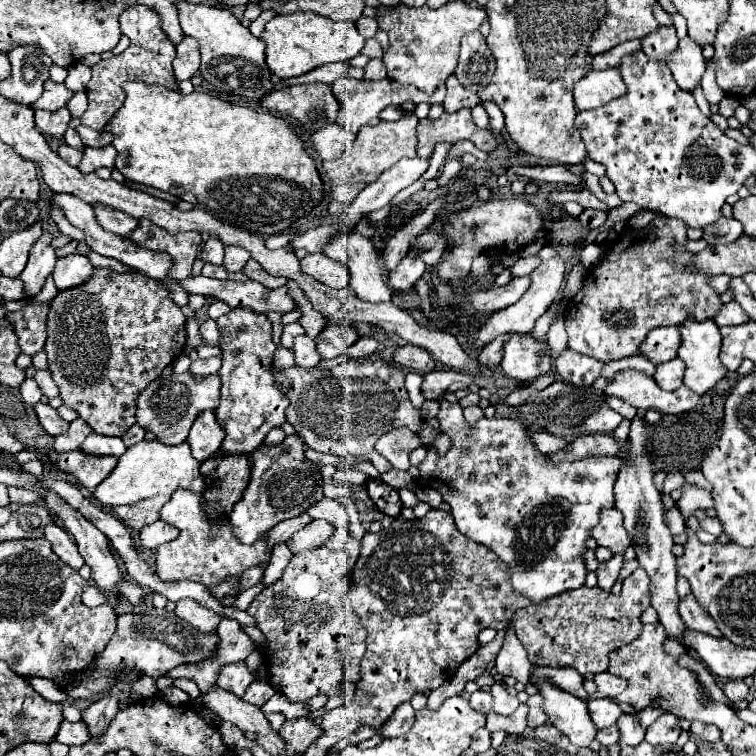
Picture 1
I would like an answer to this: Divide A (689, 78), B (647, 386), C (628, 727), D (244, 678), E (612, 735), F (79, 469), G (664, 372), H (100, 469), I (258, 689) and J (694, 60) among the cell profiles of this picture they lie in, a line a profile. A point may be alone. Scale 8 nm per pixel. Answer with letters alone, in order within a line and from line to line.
A J
B
C
D
E
F H
G
I

